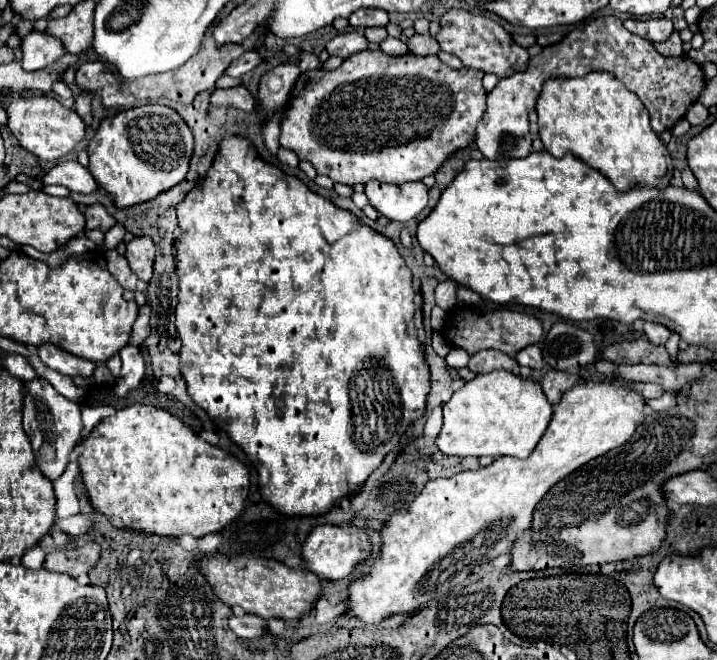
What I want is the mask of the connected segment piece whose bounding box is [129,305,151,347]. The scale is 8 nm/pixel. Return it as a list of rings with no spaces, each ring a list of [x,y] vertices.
[[[145,305],[143,309],[139,309],[139,317],[137,317],[137,321],[133,323],[133,333],[131,333],[131,345],[137,345],[137,347],[141,347],[143,345],[143,341],[149,337],[149,333],[151,333],[151,327],[149,327],[149,307]]]

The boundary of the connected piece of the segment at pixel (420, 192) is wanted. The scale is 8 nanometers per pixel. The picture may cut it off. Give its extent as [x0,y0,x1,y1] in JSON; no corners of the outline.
[365,181,429,221]

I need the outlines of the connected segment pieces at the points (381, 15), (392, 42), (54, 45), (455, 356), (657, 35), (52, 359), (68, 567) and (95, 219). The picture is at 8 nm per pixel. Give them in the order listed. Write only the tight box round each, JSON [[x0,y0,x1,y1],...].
[[349,9,389,29],[379,37,408,57],[21,31,67,71],[445,347,469,369],[625,17,675,41],[37,343,97,377],[43,543,99,577],[85,205,115,233]]

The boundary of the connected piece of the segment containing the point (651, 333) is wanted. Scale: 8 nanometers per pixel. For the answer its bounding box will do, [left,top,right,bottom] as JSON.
[645,323,671,345]

